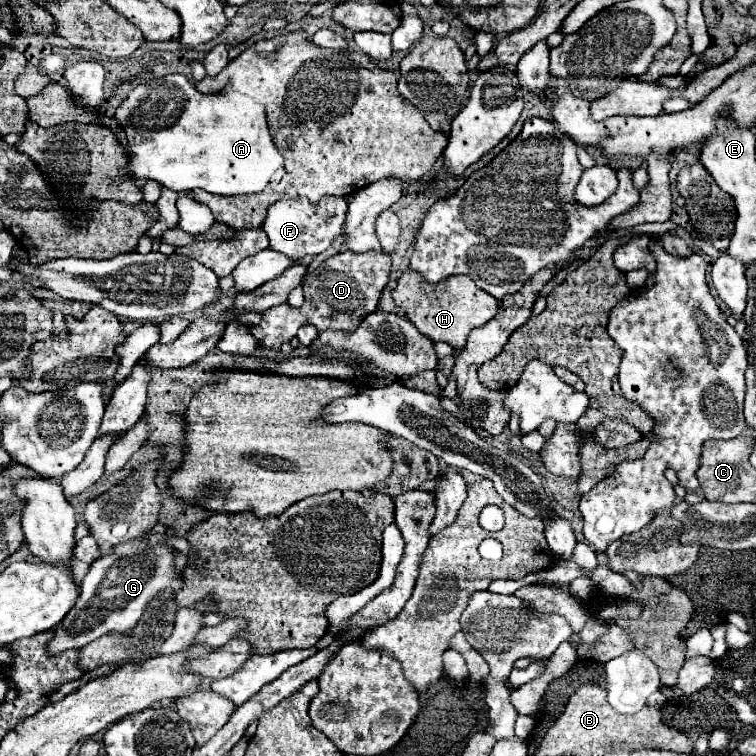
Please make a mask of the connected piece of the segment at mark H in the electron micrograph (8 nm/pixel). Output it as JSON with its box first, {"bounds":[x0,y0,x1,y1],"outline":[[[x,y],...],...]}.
{"bounds":[391,271,501,351],"outline":[[[407,271],[399,279],[391,295],[395,305],[405,311],[409,321],[425,337],[429,337],[435,343],[443,341],[451,345],[455,351],[461,351],[465,347],[467,337],[475,327],[481,327],[487,321],[491,321],[501,309],[499,301],[495,301],[485,291],[481,291],[467,275],[453,275],[431,285],[431,283],[423,283],[423,279],[419,279],[419,275],[415,275],[413,271]]]}

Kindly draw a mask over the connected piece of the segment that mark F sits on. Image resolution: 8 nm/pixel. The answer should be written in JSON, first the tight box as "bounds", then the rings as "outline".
{"bounds":[263,199,339,259],"outline":[[[281,199],[275,205],[279,205],[279,211],[275,211],[275,213],[271,211],[271,215],[263,223],[263,231],[269,237],[271,249],[275,249],[291,259],[301,259],[305,255],[323,253],[333,243],[333,239],[339,237],[339,235],[327,235],[313,225],[313,205],[307,203],[307,199]]]}

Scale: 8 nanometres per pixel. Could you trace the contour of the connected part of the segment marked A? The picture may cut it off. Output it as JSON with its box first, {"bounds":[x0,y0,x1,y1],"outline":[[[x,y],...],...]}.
{"bounds":[115,75,283,195],"outline":[[[167,75],[135,87],[123,105],[115,111],[117,121],[127,133],[131,151],[127,173],[139,179],[153,179],[163,187],[183,193],[193,189],[205,189],[215,195],[241,195],[261,193],[273,173],[283,165],[283,157],[277,151],[265,117],[265,107],[251,97],[237,93],[227,85],[219,93],[199,93],[185,75]]]}

